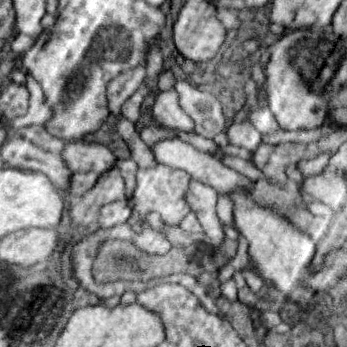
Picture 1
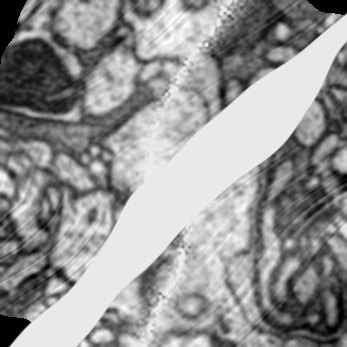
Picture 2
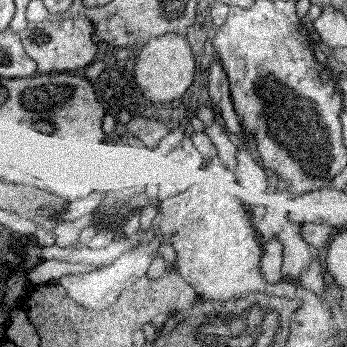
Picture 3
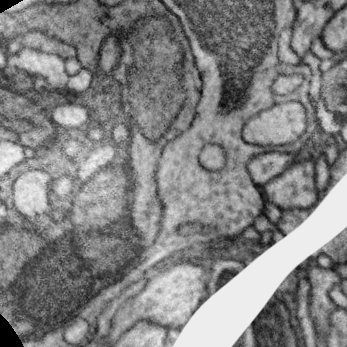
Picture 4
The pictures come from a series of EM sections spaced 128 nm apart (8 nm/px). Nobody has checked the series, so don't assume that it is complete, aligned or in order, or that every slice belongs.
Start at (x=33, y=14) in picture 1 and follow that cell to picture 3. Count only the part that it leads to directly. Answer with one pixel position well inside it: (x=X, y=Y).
(x=338, y=32)

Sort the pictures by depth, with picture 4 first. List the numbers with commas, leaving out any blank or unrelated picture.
4, 2, 3, 1

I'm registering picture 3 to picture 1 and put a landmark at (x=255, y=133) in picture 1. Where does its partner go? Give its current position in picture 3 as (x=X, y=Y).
(x=118, y=211)

